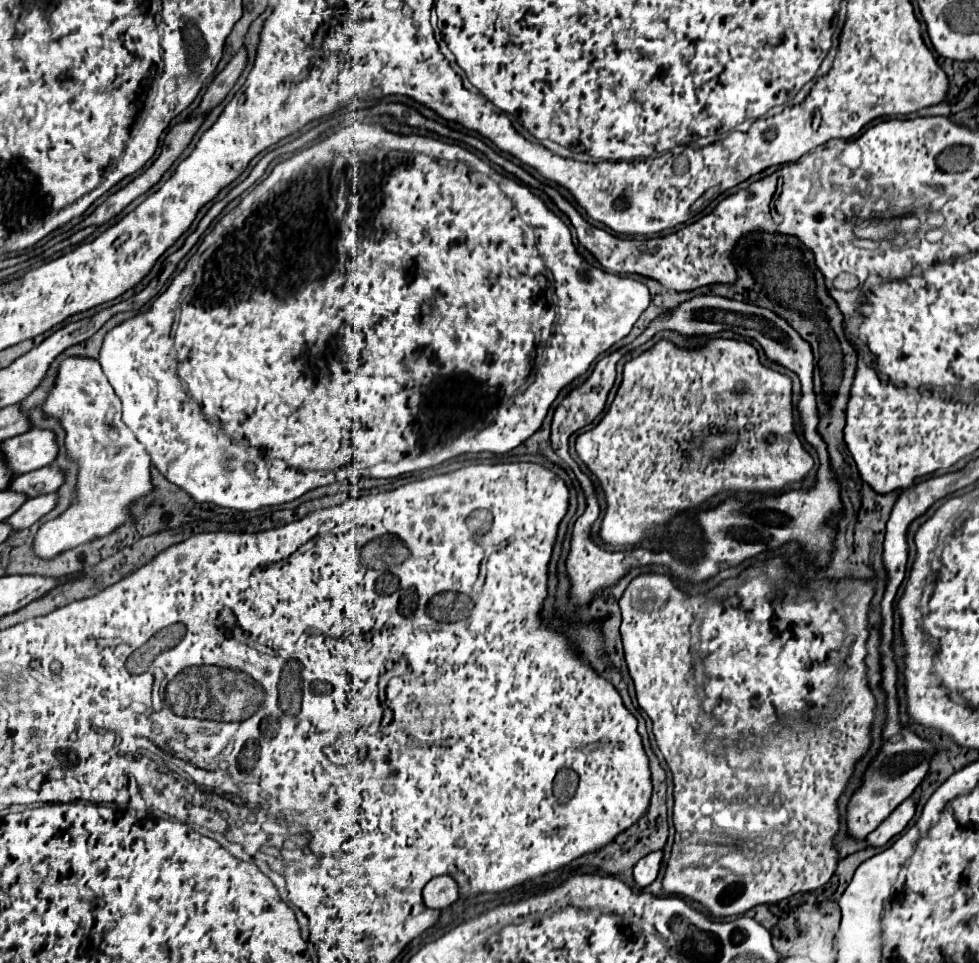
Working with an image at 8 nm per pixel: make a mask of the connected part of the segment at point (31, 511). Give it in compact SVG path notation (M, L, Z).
M44 494L44 496L36 496L26 500L12 516L8 516L8 520L4 520L8 526L12 526L12 530L24 530L30 528L34 522L38 522L46 512L50 512L56 504L56 494Z

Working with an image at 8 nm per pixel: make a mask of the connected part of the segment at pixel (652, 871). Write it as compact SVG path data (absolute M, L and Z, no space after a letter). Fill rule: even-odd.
M652 852L648 856L644 856L636 866L634 866L634 882L640 888L650 886L658 872L660 872L660 860L662 860L662 852Z

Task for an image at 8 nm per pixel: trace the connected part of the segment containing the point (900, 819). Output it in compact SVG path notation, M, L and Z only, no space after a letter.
M902 802L874 832L866 836L868 846L884 846L892 836L900 834L914 816L914 802Z

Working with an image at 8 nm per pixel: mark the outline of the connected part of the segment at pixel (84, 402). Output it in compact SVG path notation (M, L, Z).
M88 356L64 358L58 366L54 386L50 388L46 400L42 402L42 412L48 418L60 420L60 424L66 432L66 438L64 438L66 458L70 462L78 464L78 482L74 488L74 498L72 498L70 508L64 514L60 514L58 518L44 522L32 542L32 554L36 558L52 560L66 550L72 550L80 544L88 544L92 540L112 534L114 528L120 528L126 524L136 524L136 516L132 514L132 508L140 498L146 498L154 492L154 484L150 478L150 466L152 466L150 456L142 448L142 444L132 436L132 432L126 428L126 424L122 422L120 398L116 396L112 384L108 384L96 358L88 358Z

